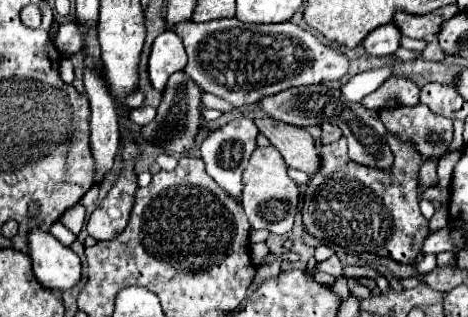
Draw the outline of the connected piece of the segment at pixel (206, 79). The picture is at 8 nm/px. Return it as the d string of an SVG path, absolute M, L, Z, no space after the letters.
M217 19L207 23L195 23L195 21L183 21L175 27L167 27L169 31L175 31L185 45L187 51L187 65L181 69L191 81L195 81L205 93L213 93L225 101L229 101L233 107L243 107L257 103L263 97L275 95L279 91L285 91L289 87L301 87L301 85L315 85L323 81L341 79L347 73L347 57L343 53L337 53L329 49L327 45L319 43L317 37L303 31L301 27L293 25L291 21L285 23L269 23L269 25L255 25L255 23L241 23L239 19Z

